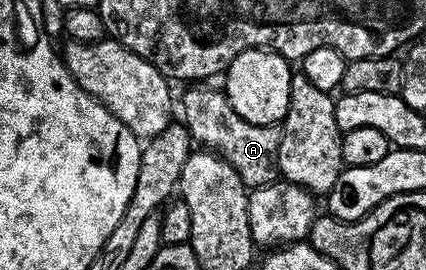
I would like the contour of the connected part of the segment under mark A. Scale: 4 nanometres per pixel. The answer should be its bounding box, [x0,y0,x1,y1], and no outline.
[177,84,282,191]

